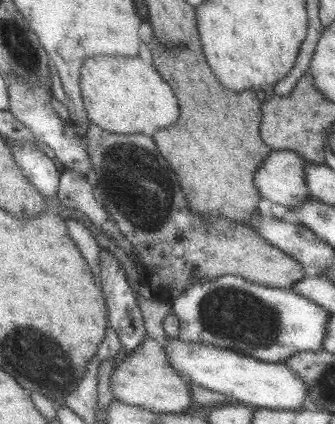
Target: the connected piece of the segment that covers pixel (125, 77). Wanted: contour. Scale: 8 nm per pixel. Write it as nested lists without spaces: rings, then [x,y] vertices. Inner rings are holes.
[[[97,55],[86,58],[81,69],[81,89],[92,122],[115,134],[143,132],[154,136],[158,130],[174,125],[180,117],[176,91],[139,56]]]

